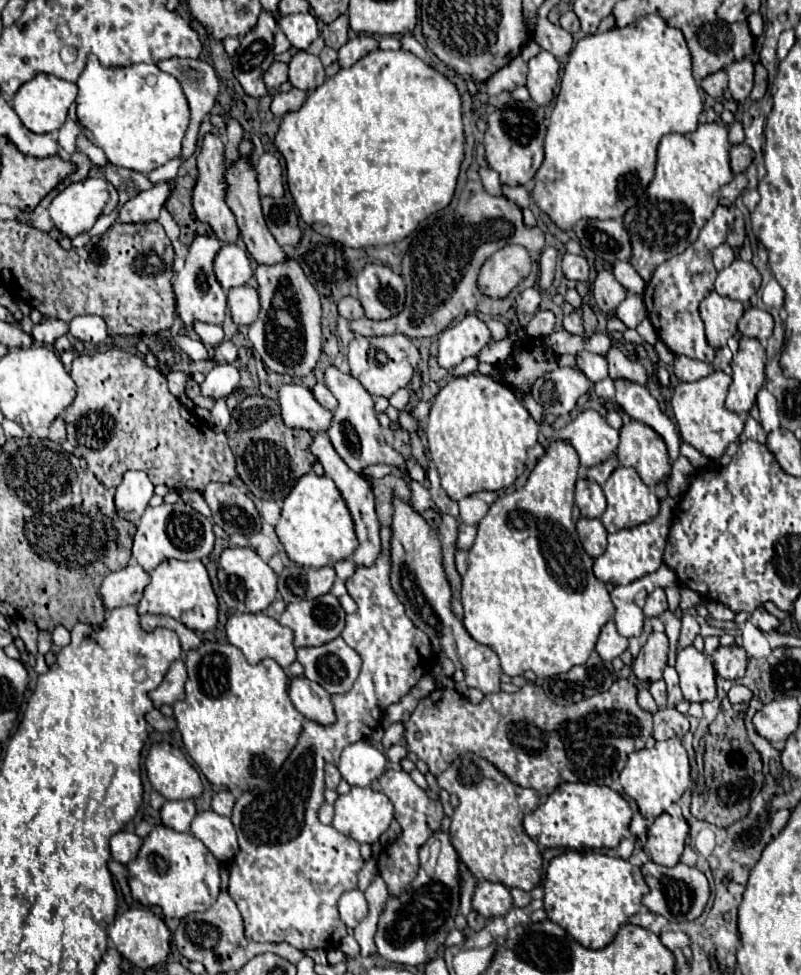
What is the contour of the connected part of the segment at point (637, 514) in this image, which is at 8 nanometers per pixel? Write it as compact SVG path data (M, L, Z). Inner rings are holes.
M618 466L612 472L612 476L608 478L608 482L604 484L604 494L606 494L606 500L608 500L608 508L606 508L606 512L600 520L602 520L602 524L606 526L608 532L616 532L616 530L622 530L622 528L634 528L642 522L648 522L658 514L658 508L660 508L658 496L654 494L654 490L650 486L646 486L640 480L640 476L634 468Z

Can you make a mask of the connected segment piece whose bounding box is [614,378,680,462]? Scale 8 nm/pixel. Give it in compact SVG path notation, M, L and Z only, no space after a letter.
M618 378L616 382L616 402L630 414L630 418L648 424L654 428L666 442L670 462L676 462L680 456L680 436L674 422L660 410L656 398L648 392L648 388L630 382L626 378Z

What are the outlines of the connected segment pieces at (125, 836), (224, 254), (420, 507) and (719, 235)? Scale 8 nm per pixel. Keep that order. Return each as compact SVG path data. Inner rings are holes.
M122 830L122 832L114 834L112 840L110 840L112 858L114 858L116 862L120 862L120 864L128 864L128 862L138 854L140 842L142 842L142 838L140 838L136 832Z
M224 244L214 260L214 272L224 290L248 284L252 278L252 266L246 250L236 244Z
M408 480L410 482L410 488L412 488L412 502L414 502L414 510L418 514L424 514L426 510L434 510L434 512L440 512L430 496L430 490L424 488L420 482L414 482L414 480Z
M718 206L714 216L706 222L702 228L698 240L688 246L682 254L670 258L668 262L660 264L654 270L652 280L648 282L644 290L644 304L648 310L648 318L658 334L658 338L670 348L674 354L684 354L688 358L696 358L702 362L712 364L716 350L708 344L704 334L704 322L698 312L698 304L702 298L706 298L714 290L714 280L718 276L718 270L712 264L712 250L726 242L730 222L735 219L735 207L724 208Z

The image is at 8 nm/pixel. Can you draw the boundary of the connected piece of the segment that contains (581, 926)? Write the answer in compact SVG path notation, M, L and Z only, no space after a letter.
M566 850L552 858L544 882L544 910L548 918L574 936L584 948L604 948L612 942L620 926L642 906L648 884L638 866L624 858L594 850Z

